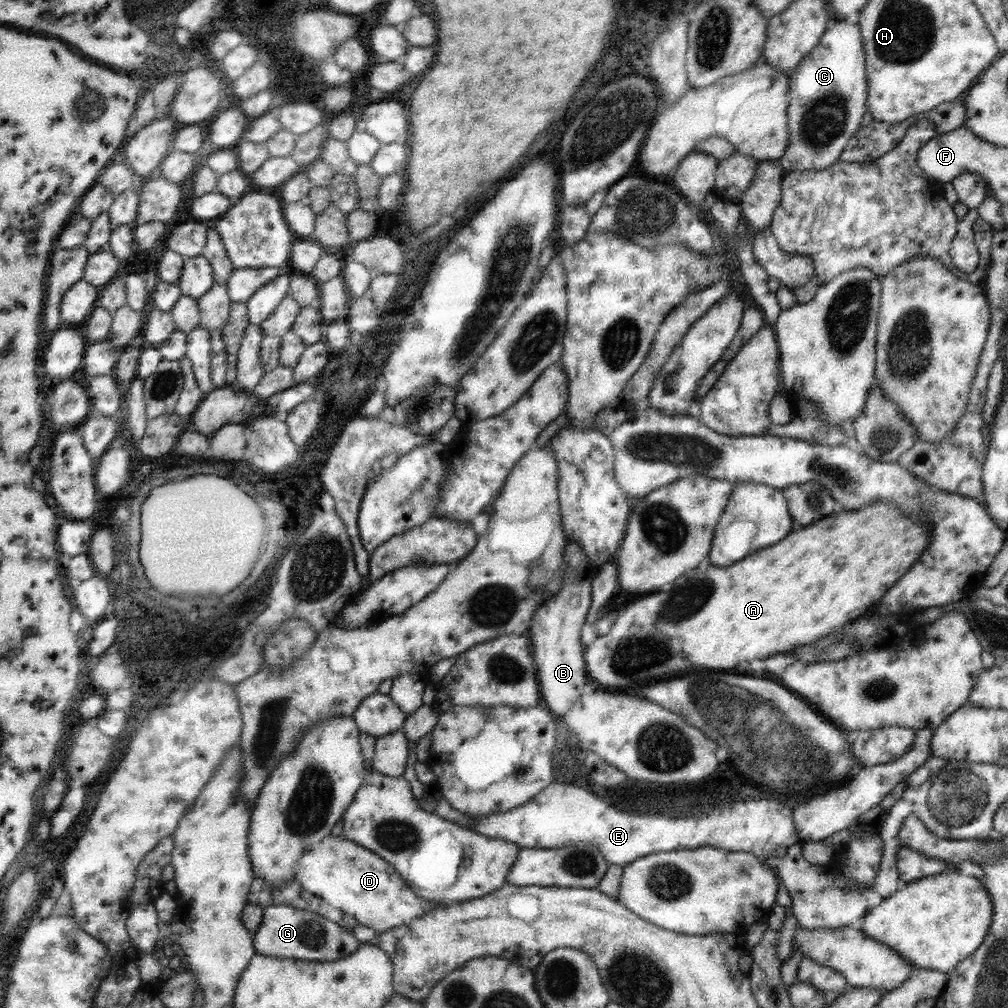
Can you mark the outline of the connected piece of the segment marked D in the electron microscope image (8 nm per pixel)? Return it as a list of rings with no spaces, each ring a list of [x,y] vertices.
[[[343,833],[338,837],[329,834],[322,842],[305,850],[305,853],[297,858],[294,874],[294,881],[301,884],[306,892],[316,895],[332,906],[341,909],[342,912],[353,916],[357,924],[371,926],[382,932],[409,924],[414,919],[423,916],[424,912],[430,912],[433,907],[436,907],[432,901],[424,900],[414,894],[389,862],[371,850],[348,840]]]

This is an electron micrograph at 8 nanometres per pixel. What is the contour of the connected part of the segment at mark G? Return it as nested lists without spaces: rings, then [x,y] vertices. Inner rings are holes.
[[[276,903],[263,908],[263,913],[262,922],[253,933],[255,954],[296,960],[335,961],[352,954],[360,945],[352,931],[307,910]]]

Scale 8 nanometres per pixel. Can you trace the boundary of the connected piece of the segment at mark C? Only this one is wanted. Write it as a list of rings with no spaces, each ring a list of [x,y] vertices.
[[[855,20],[836,21],[833,28],[826,29],[820,42],[792,69],[790,88],[793,93],[788,106],[788,150],[779,160],[785,172],[821,170],[839,161],[846,144],[857,135],[861,120],[868,112],[868,70],[860,27]]]

